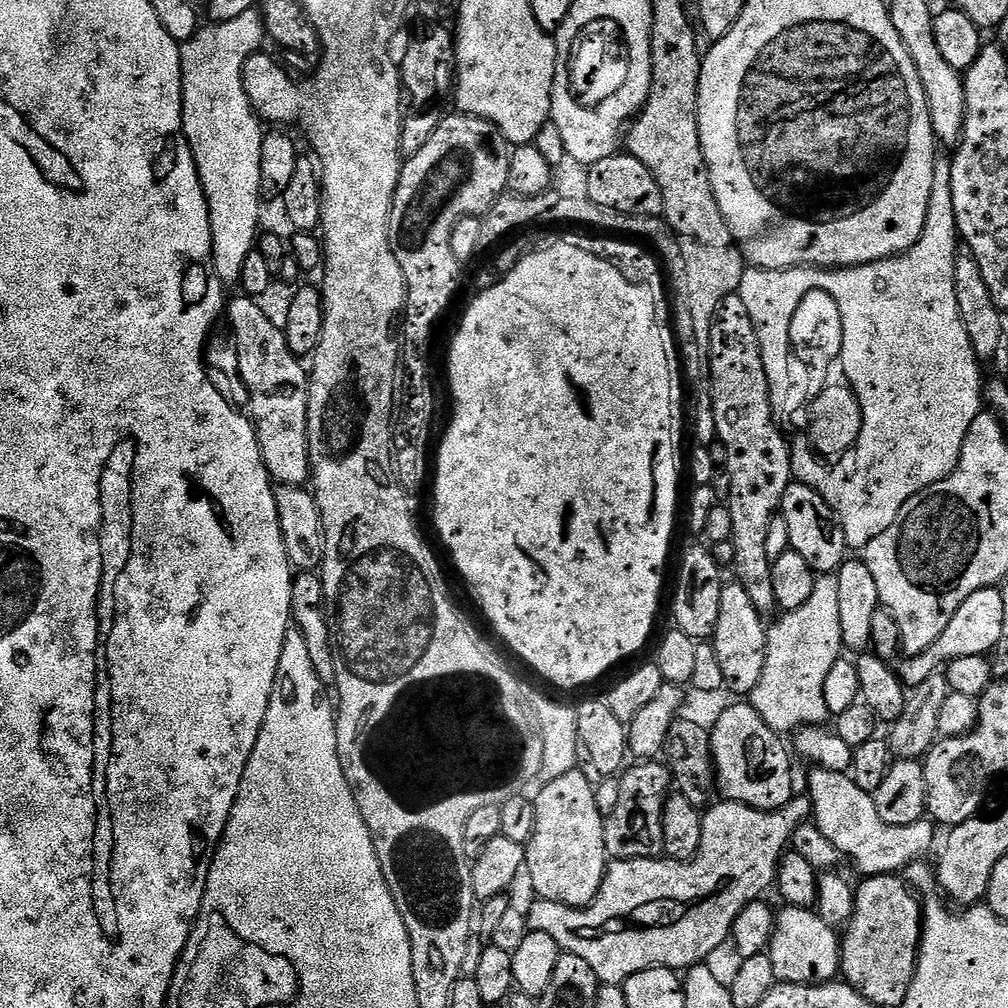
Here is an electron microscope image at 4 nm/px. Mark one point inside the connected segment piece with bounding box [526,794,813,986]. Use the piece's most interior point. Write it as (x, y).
(737, 840)

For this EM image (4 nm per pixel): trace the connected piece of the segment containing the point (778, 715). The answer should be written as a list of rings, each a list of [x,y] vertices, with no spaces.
[[[820,574],[816,577],[814,592],[807,602],[798,610],[784,612],[776,625],[766,632],[766,662],[762,670],[760,685],[751,693],[750,703],[758,710],[758,714],[775,732],[791,733],[803,725],[823,725],[824,719],[829,719],[826,698],[823,697],[823,687],[830,668],[842,656],[844,639],[842,626],[838,622],[838,578],[835,574]]]

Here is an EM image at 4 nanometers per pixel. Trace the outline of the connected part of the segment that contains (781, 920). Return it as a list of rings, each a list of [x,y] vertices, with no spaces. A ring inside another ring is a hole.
[[[787,905],[777,913],[767,954],[777,981],[786,984],[832,982],[840,972],[840,945],[837,929],[822,921],[813,909]],[[783,910],[783,911],[782,911]]]

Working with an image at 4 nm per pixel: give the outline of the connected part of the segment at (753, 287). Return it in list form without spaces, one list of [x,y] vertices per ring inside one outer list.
[[[795,266],[793,268],[758,268],[749,267],[740,283],[739,295],[749,311],[754,330],[758,334],[758,342],[764,344],[764,338],[780,338],[780,342],[790,344],[792,326],[798,314],[798,302],[802,294],[812,288],[824,284],[828,290],[836,294],[836,266],[824,266],[824,274],[814,274],[814,266]]]

